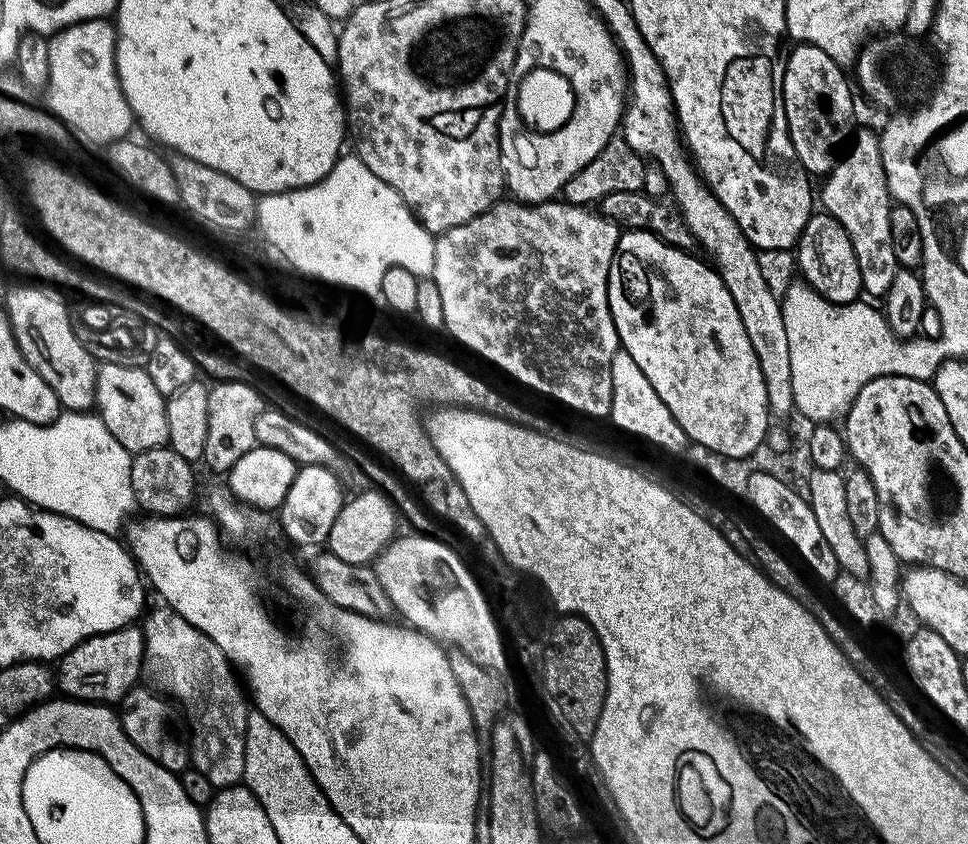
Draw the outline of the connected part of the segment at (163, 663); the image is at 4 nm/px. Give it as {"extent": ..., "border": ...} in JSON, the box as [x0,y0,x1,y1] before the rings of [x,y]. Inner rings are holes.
{"extent":[143,607,250,789],"border":[[[159,607],[143,617],[143,679],[182,709],[190,729],[191,767],[206,774],[213,789],[239,785],[244,778],[246,730],[250,711],[245,689],[233,665],[228,663],[222,650],[218,650],[210,637],[202,634],[202,630],[190,626],[190,622],[186,622],[186,618],[179,616],[173,608]]]}

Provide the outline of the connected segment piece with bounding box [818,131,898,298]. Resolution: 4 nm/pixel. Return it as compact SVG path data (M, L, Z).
M874 131L864 132L849 150L848 156L841 155L832 171L823 177L824 189L819 189L818 200L823 211L839 222L842 230L850 234L854 254L858 258L858 270L862 274L864 292L867 295L883 298L888 295L890 286L894 286L894 274L898 265L894 258L892 241L892 223L890 214L894 201L888 191L884 163L880 153L880 137Z

